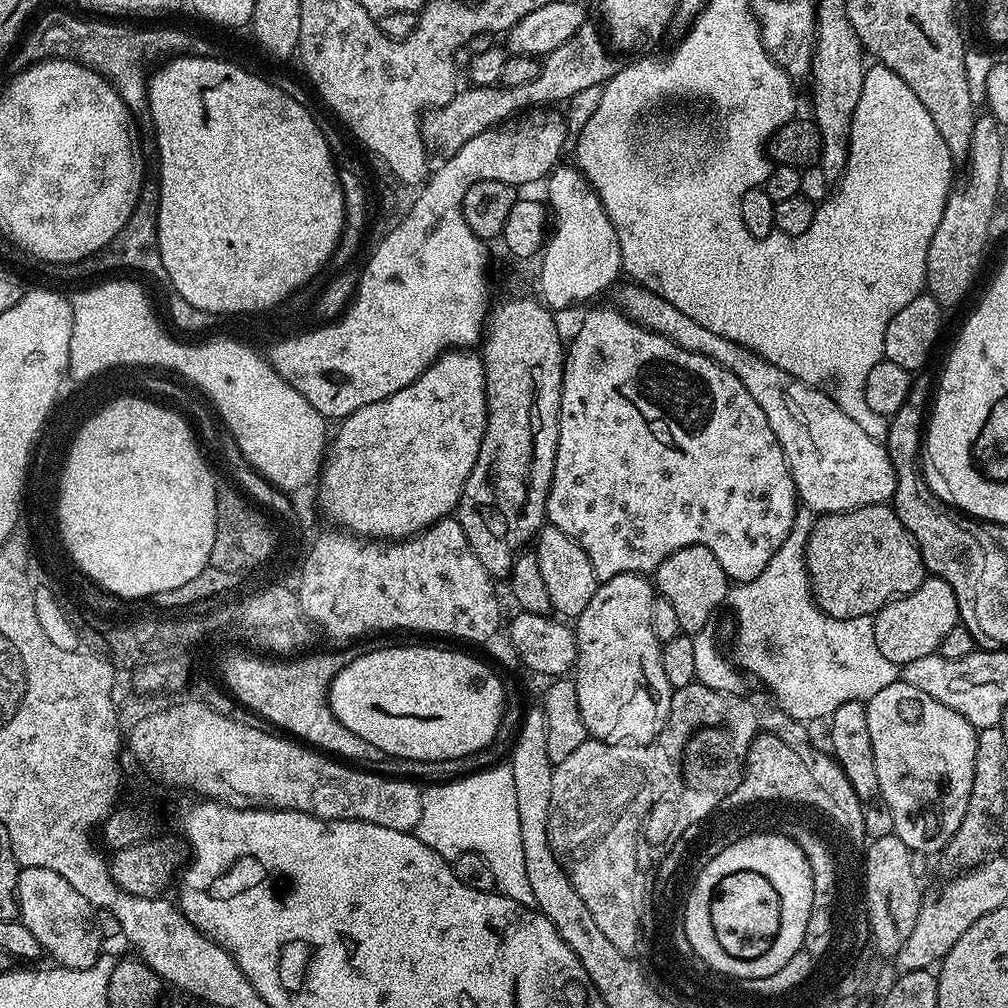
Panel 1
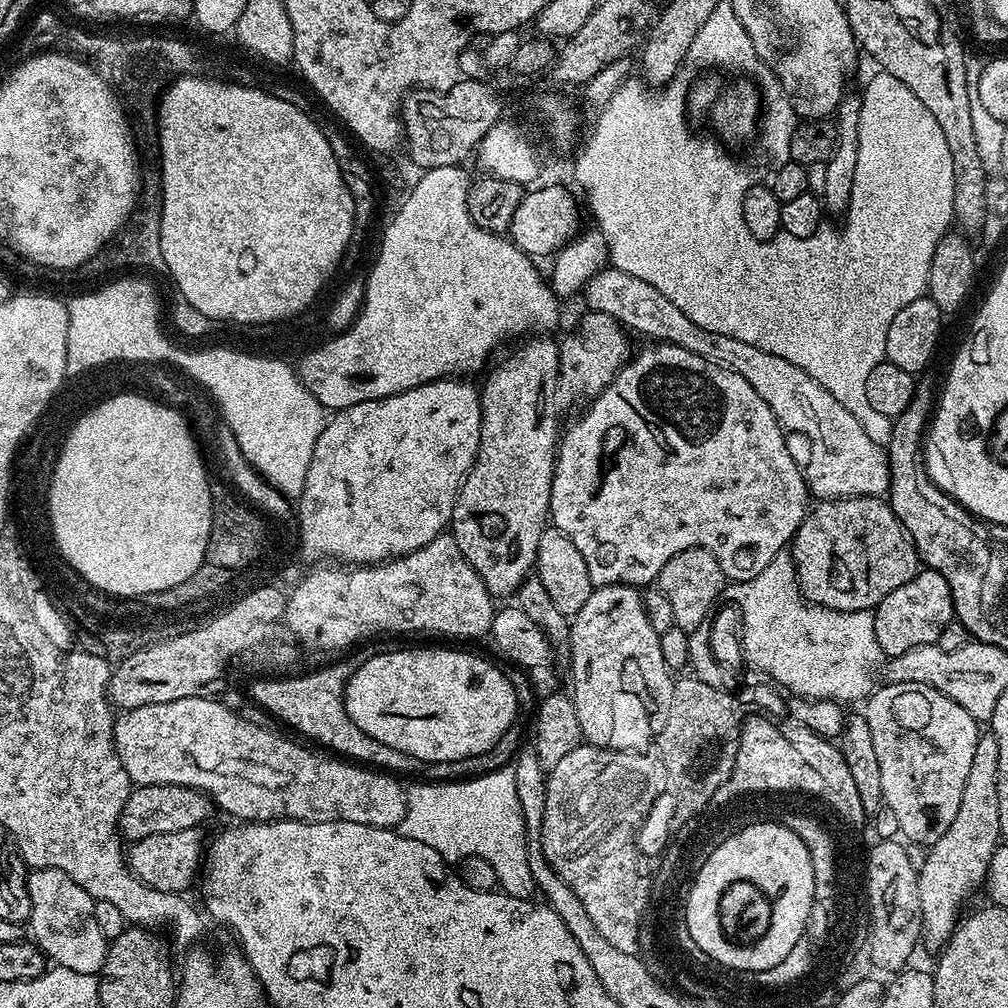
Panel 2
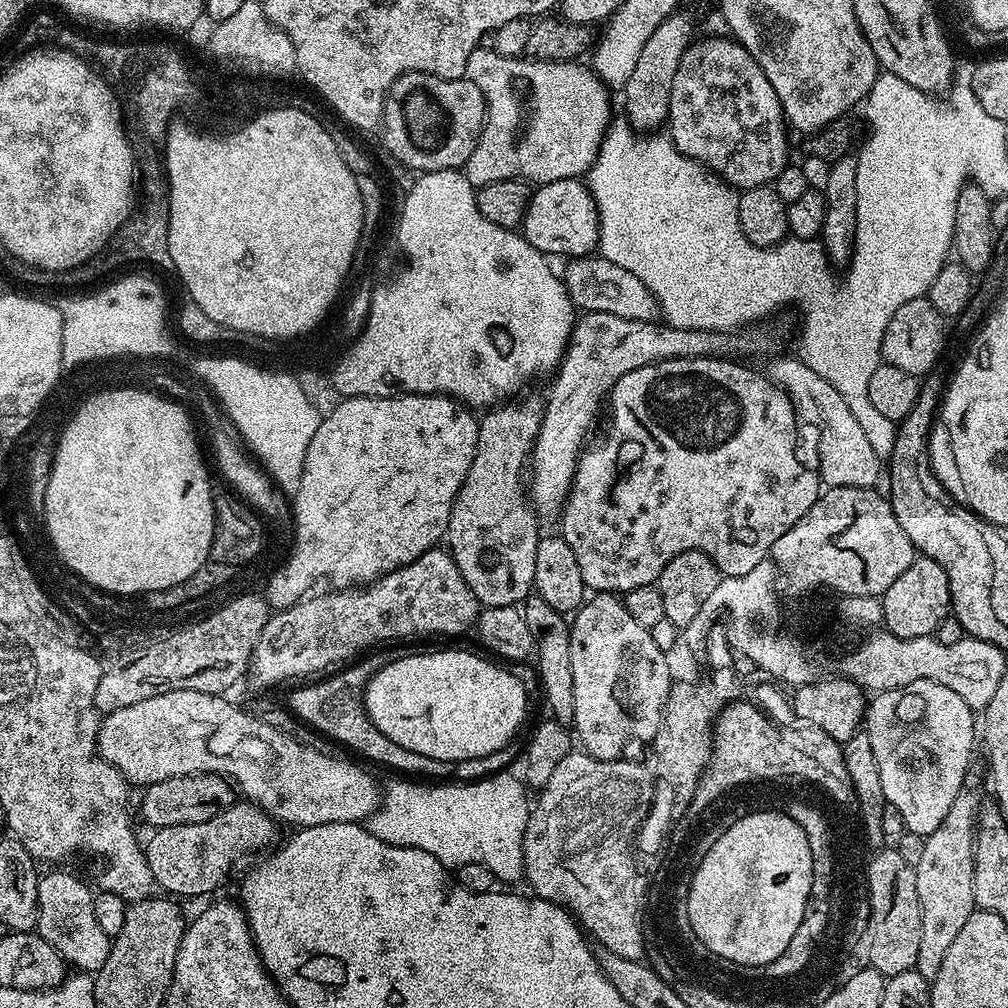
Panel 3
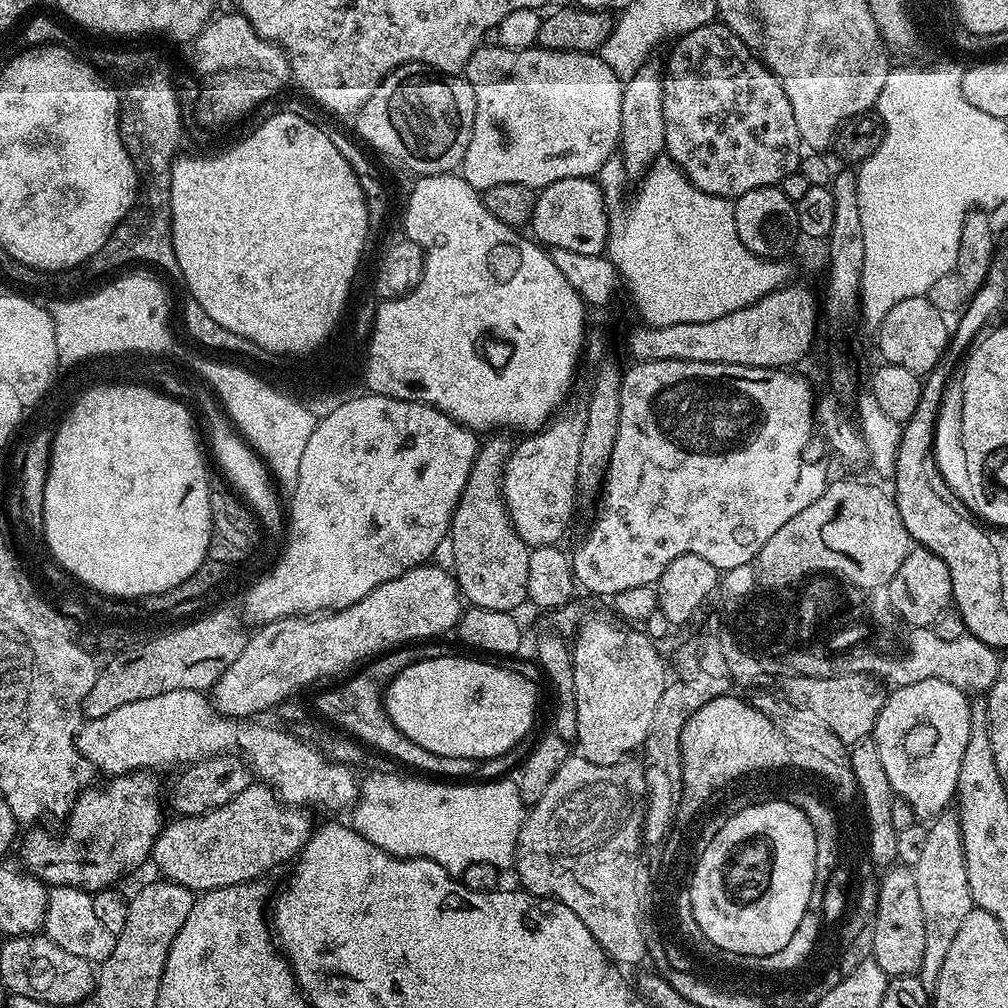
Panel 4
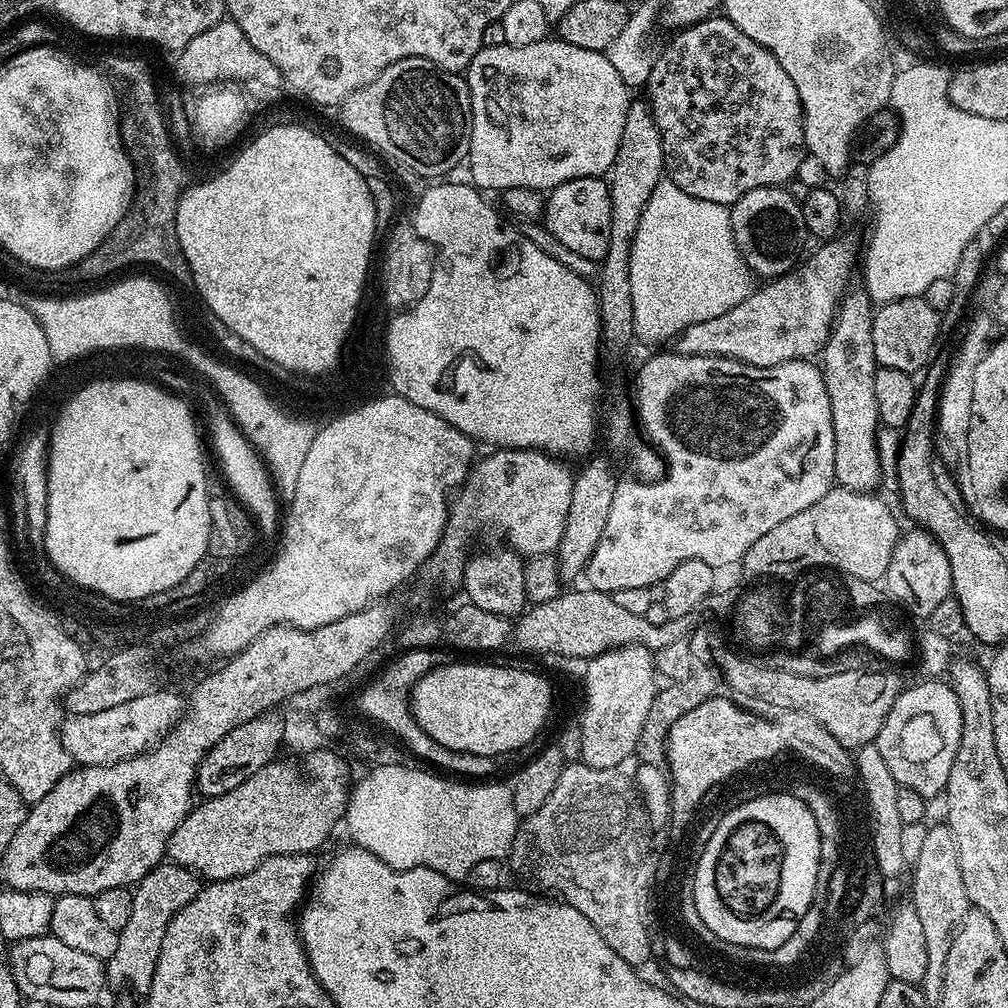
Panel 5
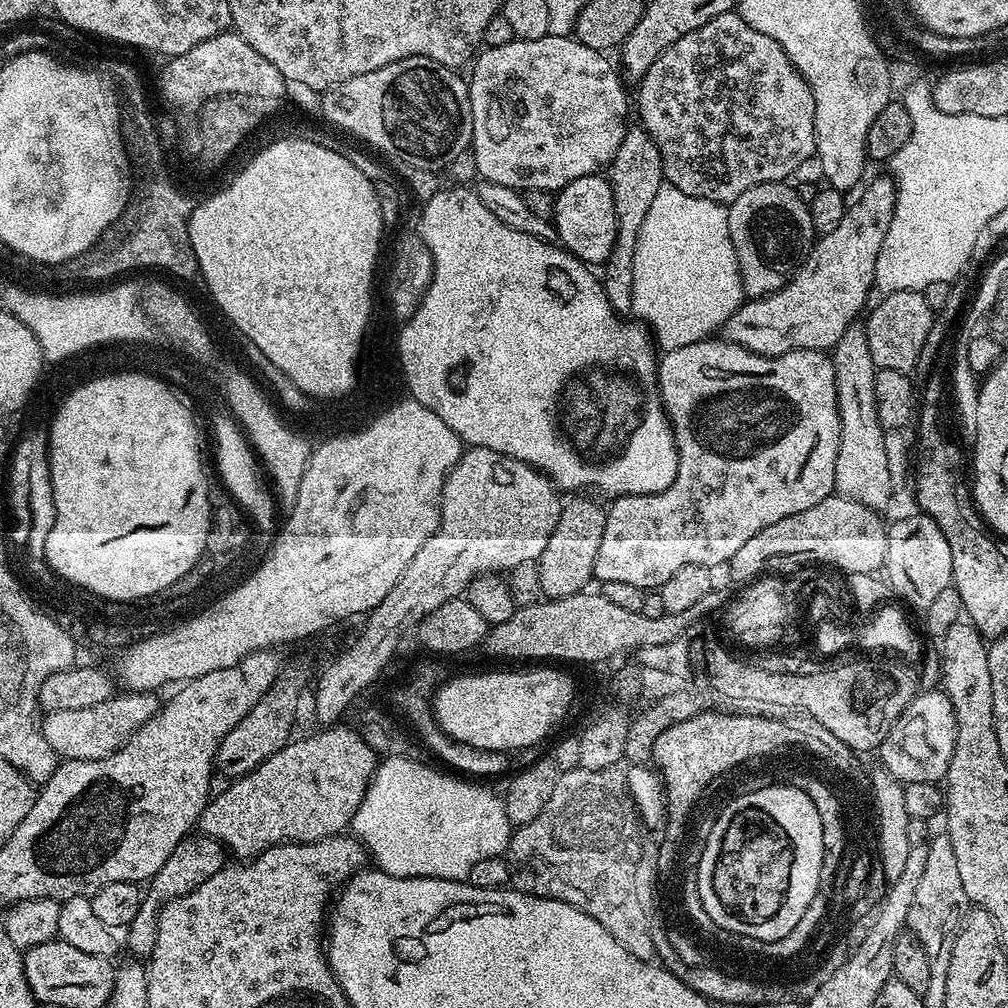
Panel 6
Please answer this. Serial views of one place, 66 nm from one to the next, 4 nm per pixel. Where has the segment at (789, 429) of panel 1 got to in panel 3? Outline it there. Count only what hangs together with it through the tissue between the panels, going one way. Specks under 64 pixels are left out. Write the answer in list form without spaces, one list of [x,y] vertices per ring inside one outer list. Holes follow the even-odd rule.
[[[577,256],[569,259],[562,271],[564,288],[572,299],[573,305],[581,313],[601,312],[602,314],[618,314],[618,318],[631,320],[653,320],[660,316],[660,303],[642,286],[641,280],[634,278],[630,270],[622,270],[618,262],[610,262],[605,256]],[[795,355],[780,356],[777,360],[772,360],[766,369],[766,375],[773,384],[776,384],[788,397],[792,399],[792,407],[796,409],[797,417],[801,421],[804,420],[808,424],[813,424],[814,427],[820,428],[820,432],[824,435],[824,453],[820,456],[820,468],[818,467],[818,475],[828,488],[841,488],[842,486],[854,486],[855,488],[876,488],[878,482],[876,479],[881,479],[882,476],[882,461],[878,458],[878,454],[874,454],[874,449],[870,446],[870,441],[867,440],[865,432],[862,431],[862,426],[858,426],[858,418],[854,418],[854,414],[850,414],[850,406],[846,406],[846,401],[842,398],[842,394],[838,394],[838,390],[834,390],[834,386],[830,386],[830,382],[826,382],[826,378],[822,378],[819,374],[814,374],[814,370],[810,370],[810,366],[806,366]]]

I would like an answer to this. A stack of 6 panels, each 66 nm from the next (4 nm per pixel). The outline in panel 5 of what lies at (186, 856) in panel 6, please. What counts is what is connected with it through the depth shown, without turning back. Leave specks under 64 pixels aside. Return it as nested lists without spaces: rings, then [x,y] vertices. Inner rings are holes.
[[[161,862],[143,876],[132,892],[130,919],[126,921],[126,926],[122,926],[119,933],[118,950],[114,950],[114,954],[106,962],[106,980],[111,987],[113,984],[116,988],[129,988],[130,991],[140,994],[147,993],[154,978],[154,968],[158,966],[158,954],[162,954],[162,938],[166,938],[166,928],[170,926],[174,914],[182,910],[182,906],[194,902],[201,887],[202,880],[197,873],[171,862]]]

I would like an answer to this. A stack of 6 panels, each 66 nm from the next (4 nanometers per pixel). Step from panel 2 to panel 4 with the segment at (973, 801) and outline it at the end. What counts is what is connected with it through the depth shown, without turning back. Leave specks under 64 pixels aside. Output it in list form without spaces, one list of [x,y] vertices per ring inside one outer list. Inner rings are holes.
[[[945,810],[927,825],[927,830],[923,853],[919,856],[914,871],[918,902],[922,902],[922,922],[926,922],[927,928],[927,957],[930,959],[931,969],[936,971],[941,968],[966,914],[972,912],[974,905],[970,882],[966,878],[966,854],[959,815],[955,811]]]

